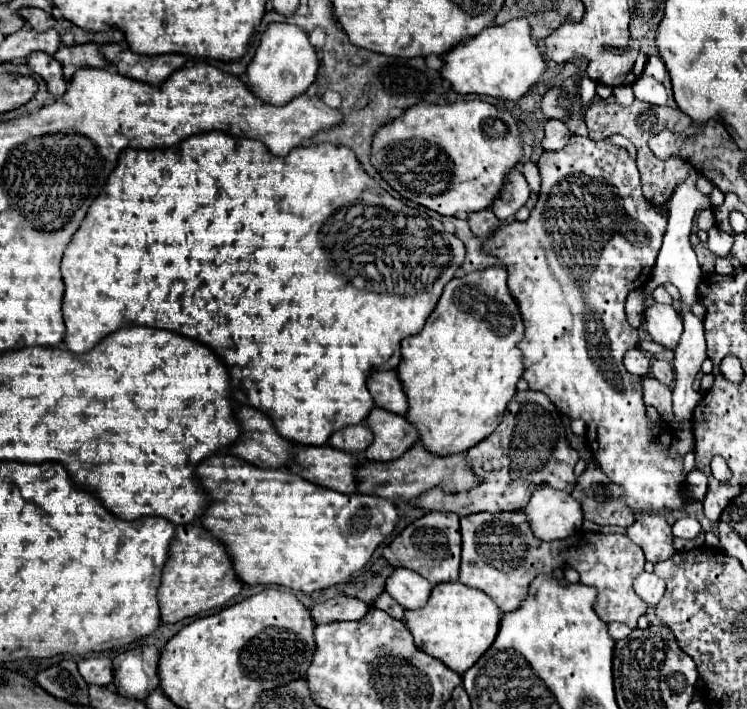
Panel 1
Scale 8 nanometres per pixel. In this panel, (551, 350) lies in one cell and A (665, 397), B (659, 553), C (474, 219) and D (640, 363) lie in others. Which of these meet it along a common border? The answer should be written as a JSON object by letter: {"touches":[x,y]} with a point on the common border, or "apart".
{"A":{"touches":[642,392]},"B":{"touches":[651,511]},"C":{"touches":[492,232]},"D":{"touches":[625,367]}}

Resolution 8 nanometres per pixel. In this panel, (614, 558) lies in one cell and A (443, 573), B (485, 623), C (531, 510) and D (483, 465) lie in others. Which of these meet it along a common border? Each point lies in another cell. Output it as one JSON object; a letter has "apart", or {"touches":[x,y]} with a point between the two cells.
{"A":{"touches":[460,548]},"B":{"touches":[483,592]},"C":{"touches":[539,538]},"D":{"touches":[490,512]}}

